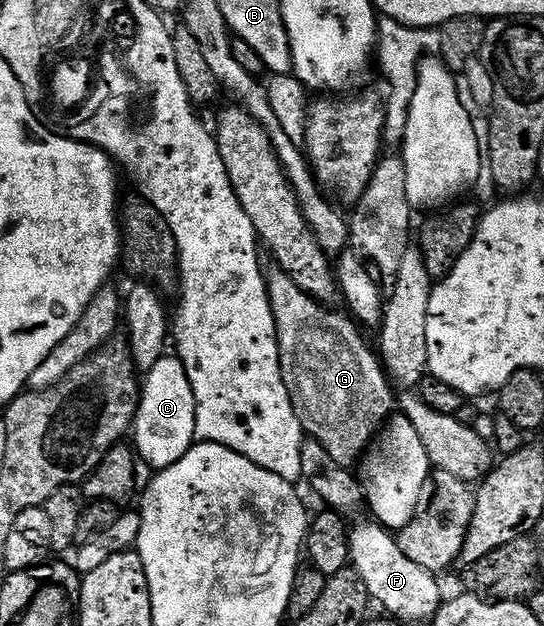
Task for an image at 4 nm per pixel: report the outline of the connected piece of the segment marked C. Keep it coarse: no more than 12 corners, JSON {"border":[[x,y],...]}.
{"border":[[182,360],[145,372],[133,446],[153,469],[196,440],[196,397]]}

